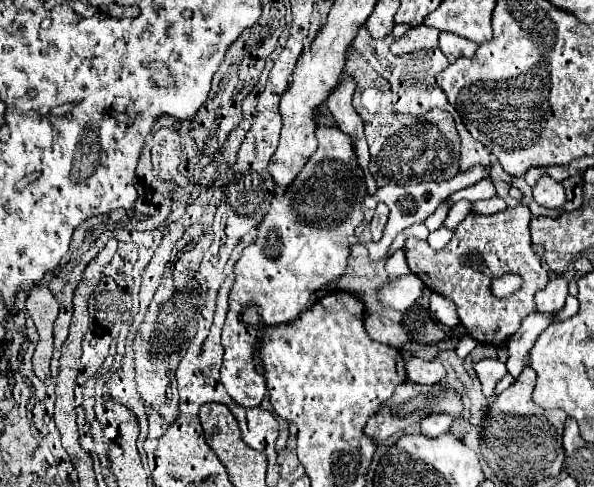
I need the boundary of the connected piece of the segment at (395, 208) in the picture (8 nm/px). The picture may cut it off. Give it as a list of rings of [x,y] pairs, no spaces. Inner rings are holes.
[[[470,169],[470,171],[460,173],[460,175],[456,175],[456,177],[448,179],[448,181],[440,181],[440,183],[430,181],[430,183],[416,183],[416,185],[394,185],[394,183],[388,183],[388,185],[384,185],[384,187],[378,187],[378,191],[376,191],[374,195],[366,195],[363,204],[366,205],[368,209],[376,209],[378,203],[388,205],[388,209],[390,209],[390,219],[388,219],[388,223],[386,223],[386,229],[384,229],[382,239],[380,239],[378,243],[366,243],[366,247],[368,247],[368,251],[370,251],[370,259],[378,261],[378,259],[386,257],[390,243],[394,241],[394,237],[396,237],[400,231],[408,229],[408,227],[412,227],[412,225],[416,225],[416,223],[424,223],[448,195],[452,195],[454,191],[464,189],[464,187],[468,187],[468,185],[472,185],[472,183],[476,183],[476,181],[480,181],[480,179],[484,179],[484,177],[488,177],[488,169]]]

